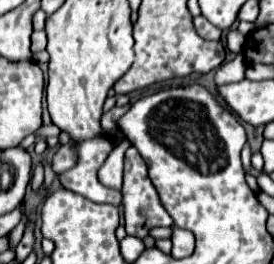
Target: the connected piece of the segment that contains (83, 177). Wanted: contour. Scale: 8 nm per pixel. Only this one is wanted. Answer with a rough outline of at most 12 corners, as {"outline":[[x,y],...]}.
{"outline":[[100,135],[78,145],[78,165],[60,183],[94,203],[122,205],[122,193],[98,181],[114,139]]}

